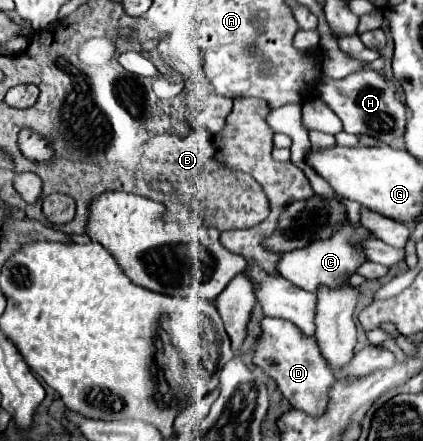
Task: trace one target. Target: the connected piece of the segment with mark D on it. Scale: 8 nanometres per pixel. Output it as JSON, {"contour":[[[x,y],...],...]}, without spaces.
{"contour":[[[262,318],[260,320],[260,336],[254,344],[252,352],[252,364],[260,368],[264,374],[274,378],[278,384],[278,390],[294,408],[300,408],[312,416],[318,416],[324,412],[328,402],[328,390],[336,382],[332,376],[332,370],[328,368],[328,360],[324,360],[320,346],[316,344],[314,336],[304,336],[296,328],[296,324],[288,320],[276,320],[276,318]]]}

